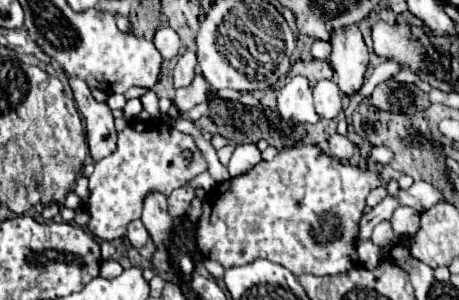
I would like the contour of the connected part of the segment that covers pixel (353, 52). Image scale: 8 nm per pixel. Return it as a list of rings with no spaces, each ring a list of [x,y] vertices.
[[[345,26],[331,36],[331,66],[337,74],[337,84],[343,94],[355,94],[365,78],[369,52],[359,28]]]

